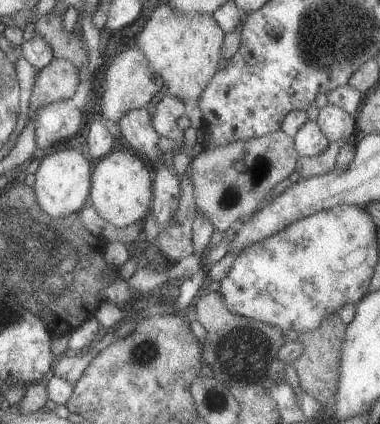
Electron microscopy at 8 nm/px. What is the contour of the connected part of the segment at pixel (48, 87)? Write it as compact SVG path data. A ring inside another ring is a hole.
M53 58L36 72L28 101L28 118L34 109L71 98L81 78L82 74L79 74L78 69L69 60Z

